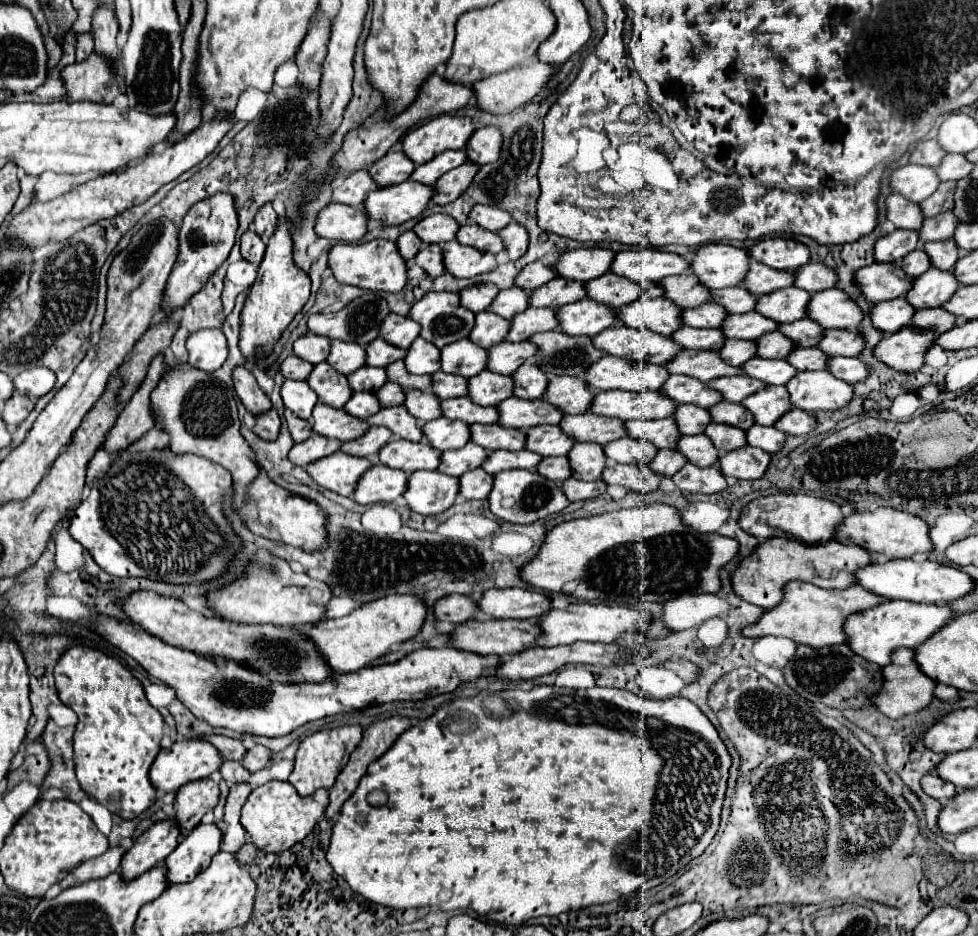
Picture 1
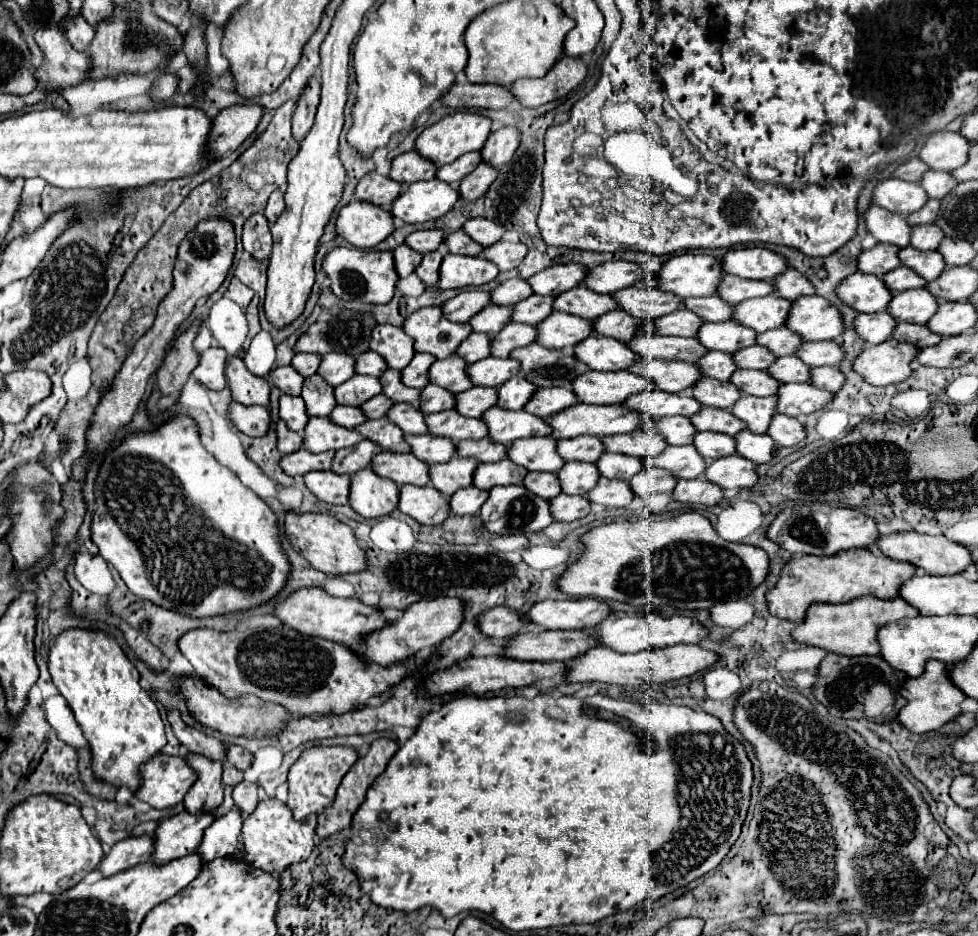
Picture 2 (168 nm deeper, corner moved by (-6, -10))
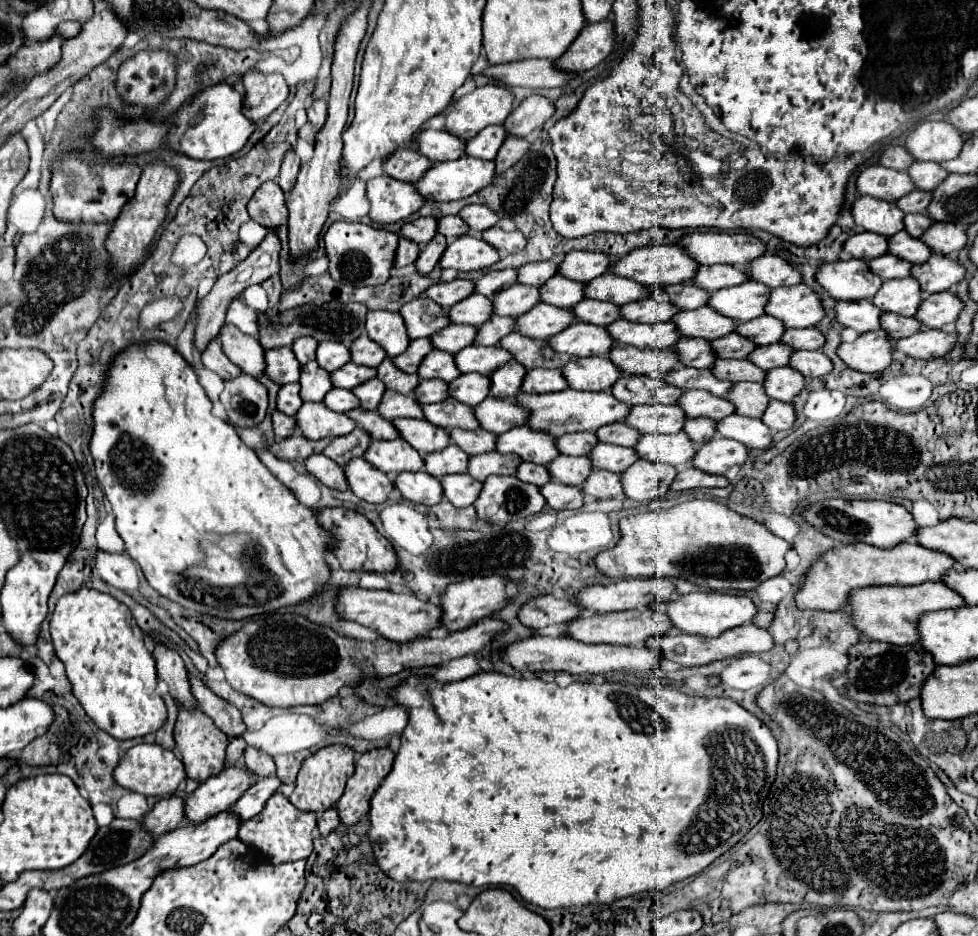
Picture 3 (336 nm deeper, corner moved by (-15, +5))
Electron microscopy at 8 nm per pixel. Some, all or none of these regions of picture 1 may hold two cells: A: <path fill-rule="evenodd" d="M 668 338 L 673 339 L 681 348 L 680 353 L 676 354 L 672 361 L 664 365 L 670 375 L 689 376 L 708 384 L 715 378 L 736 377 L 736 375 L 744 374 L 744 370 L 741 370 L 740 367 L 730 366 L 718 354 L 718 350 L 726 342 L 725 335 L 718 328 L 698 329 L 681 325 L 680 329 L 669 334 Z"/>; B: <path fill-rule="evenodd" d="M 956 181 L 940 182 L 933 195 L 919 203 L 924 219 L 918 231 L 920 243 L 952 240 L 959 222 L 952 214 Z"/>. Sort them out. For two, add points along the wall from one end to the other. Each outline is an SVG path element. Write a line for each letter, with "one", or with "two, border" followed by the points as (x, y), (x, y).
A: two, border (681, 349), (692, 348), (717, 351)
B: two, border (951, 211), (937, 213), (924, 217)

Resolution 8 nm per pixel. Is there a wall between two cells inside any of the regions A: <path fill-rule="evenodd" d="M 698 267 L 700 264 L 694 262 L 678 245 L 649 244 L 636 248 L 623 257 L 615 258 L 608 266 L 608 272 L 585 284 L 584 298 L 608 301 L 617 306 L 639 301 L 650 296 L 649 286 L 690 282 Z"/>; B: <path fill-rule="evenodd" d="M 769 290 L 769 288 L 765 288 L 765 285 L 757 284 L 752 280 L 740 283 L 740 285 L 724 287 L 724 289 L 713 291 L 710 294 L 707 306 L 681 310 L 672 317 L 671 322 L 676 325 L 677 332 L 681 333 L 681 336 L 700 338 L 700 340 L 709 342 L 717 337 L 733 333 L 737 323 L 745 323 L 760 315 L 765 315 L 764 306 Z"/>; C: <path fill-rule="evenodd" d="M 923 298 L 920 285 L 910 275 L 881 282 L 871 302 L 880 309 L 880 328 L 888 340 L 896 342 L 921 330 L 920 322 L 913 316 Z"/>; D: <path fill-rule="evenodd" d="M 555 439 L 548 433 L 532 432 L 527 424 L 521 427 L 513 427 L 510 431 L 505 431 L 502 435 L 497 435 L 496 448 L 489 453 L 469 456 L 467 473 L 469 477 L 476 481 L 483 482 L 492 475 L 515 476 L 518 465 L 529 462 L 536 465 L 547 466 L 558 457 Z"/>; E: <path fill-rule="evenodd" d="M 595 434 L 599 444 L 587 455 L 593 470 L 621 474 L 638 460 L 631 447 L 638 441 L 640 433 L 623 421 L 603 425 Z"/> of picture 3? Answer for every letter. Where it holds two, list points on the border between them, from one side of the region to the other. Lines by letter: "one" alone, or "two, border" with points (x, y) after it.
A: two, border (607, 272), (626, 276), (637, 283), (648, 286)
B: two, border (707, 306), (722, 315), (737, 322)
C: two, border (881, 312), (889, 311), (903, 316), (912, 316)
D: two, border (495, 450), (501, 453), (512, 453), (522, 462)
E: two, border (599, 443), (611, 443), (630, 448)

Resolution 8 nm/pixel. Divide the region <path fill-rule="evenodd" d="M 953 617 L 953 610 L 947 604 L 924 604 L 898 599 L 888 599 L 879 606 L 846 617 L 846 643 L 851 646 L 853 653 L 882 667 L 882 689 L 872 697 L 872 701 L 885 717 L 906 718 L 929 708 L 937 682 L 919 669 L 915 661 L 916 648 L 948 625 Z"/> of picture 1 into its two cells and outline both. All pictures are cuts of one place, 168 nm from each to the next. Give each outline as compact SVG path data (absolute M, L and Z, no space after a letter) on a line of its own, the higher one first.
M888 599L887 602L874 606L863 612L846 617L844 631L848 639L846 643L851 646L853 653L884 667L892 661L893 651L896 649L916 649L924 645L933 634L948 625L955 617L949 605L924 604L898 599Z
M901 647L901 649L893 651L890 664L882 667L884 678L882 689L872 697L872 701L876 709L883 713L885 717L892 719L906 718L929 708L931 700L934 698L933 690L935 690L937 682L919 669L919 665L915 661L915 654L916 649Z

